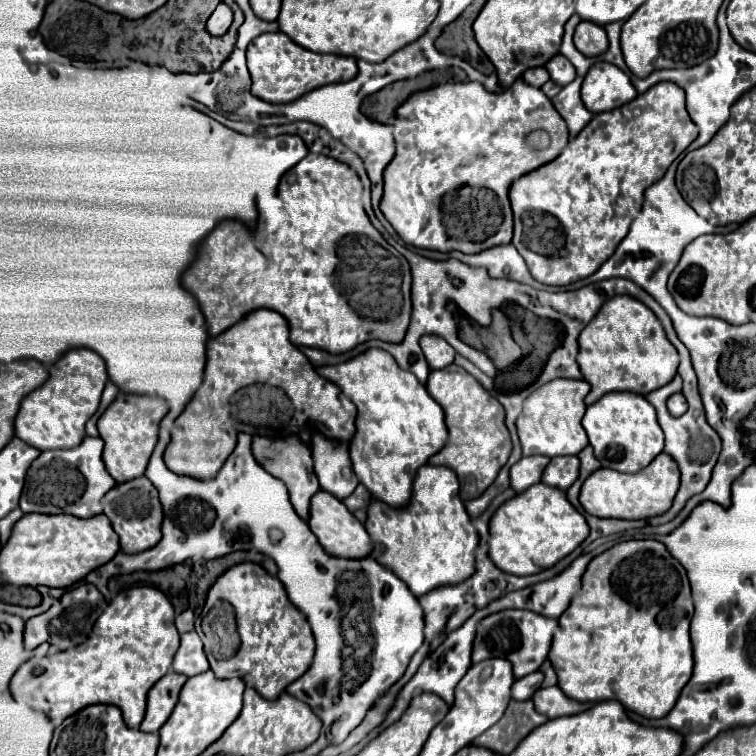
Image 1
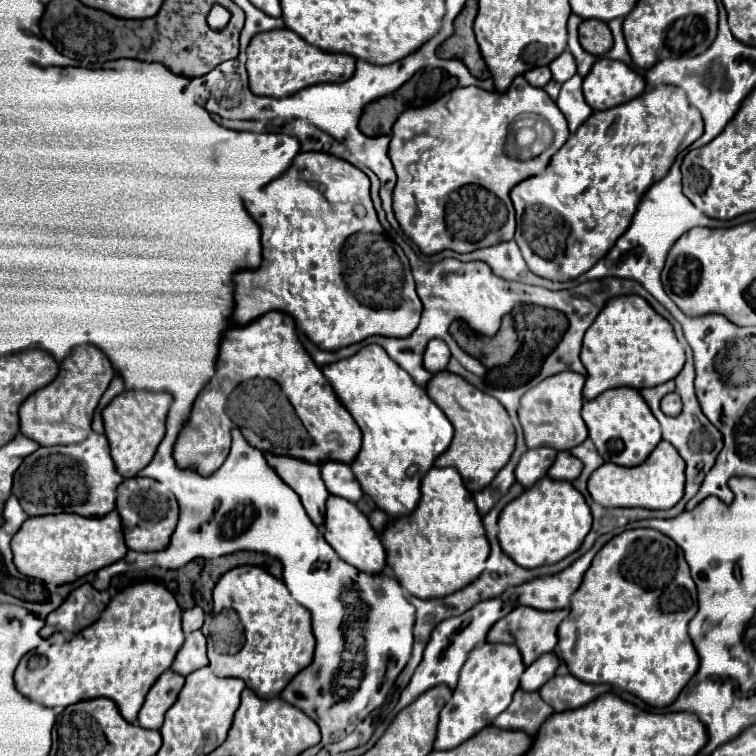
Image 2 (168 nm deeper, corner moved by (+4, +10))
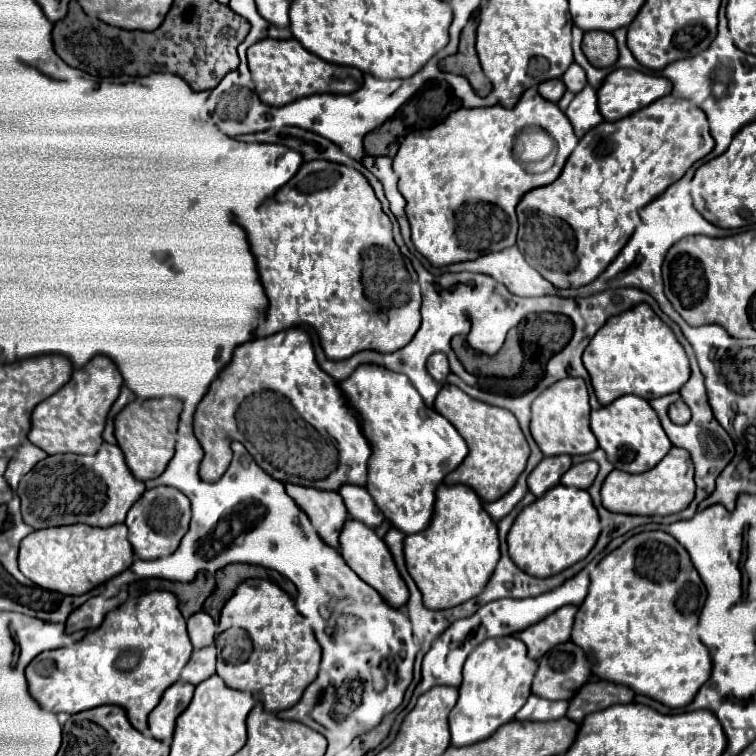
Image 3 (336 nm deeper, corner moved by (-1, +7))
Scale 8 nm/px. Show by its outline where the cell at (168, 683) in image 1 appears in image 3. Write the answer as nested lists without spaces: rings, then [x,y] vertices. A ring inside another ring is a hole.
[[[176,681],[164,691],[160,703],[148,715],[148,727],[154,739],[166,743],[172,741],[174,721],[188,707],[192,693],[194,693],[194,685],[186,681]]]

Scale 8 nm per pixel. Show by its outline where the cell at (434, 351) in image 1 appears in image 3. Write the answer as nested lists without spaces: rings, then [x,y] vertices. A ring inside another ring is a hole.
[[[434,353],[434,355],[428,359],[426,369],[428,369],[428,373],[434,377],[434,381],[444,383],[444,381],[446,381],[446,375],[450,373],[450,365],[448,365],[446,353]]]

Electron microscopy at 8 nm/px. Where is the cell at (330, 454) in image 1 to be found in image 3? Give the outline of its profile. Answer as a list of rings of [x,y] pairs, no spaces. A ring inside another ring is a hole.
[[[342,485],[338,489],[338,493],[342,495],[350,517],[362,521],[368,527],[378,527],[382,523],[384,515],[376,507],[376,503],[372,501],[372,497],[368,495],[368,491],[364,487],[360,487],[360,485]]]

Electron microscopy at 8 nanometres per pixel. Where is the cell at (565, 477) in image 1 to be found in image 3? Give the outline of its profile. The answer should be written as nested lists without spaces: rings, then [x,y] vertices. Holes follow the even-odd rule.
[[[584,461],[584,463],[578,463],[578,465],[572,465],[564,475],[562,475],[562,481],[566,487],[576,487],[576,489],[588,489],[594,481],[598,473],[598,463],[594,461]]]

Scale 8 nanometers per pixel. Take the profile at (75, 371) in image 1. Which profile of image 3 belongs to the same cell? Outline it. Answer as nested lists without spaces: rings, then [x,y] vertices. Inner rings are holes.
[[[96,355],[84,367],[74,369],[72,379],[54,395],[36,405],[32,413],[32,429],[28,433],[30,443],[36,443],[48,455],[54,453],[80,453],[92,455],[102,445],[102,431],[106,413],[116,401],[122,385],[122,375],[114,361],[106,355]]]

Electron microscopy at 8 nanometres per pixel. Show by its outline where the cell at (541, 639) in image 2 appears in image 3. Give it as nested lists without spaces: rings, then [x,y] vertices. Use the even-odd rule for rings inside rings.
[[[574,605],[562,607],[562,609],[554,611],[550,617],[538,621],[518,633],[512,633],[512,635],[526,643],[532,659],[540,659],[554,645],[560,645],[570,639],[576,611],[578,611],[578,607],[574,607]]]

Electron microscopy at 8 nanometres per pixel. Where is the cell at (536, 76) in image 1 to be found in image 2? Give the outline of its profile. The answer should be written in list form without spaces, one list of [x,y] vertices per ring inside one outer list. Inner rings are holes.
[[[535,68],[525,74],[525,80],[529,84],[535,84],[537,88],[543,88],[551,80],[551,72],[549,72],[549,68]]]

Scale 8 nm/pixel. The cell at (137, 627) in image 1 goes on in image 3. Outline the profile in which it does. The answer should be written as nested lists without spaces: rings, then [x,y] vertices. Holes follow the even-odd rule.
[[[150,591],[140,595],[132,603],[124,603],[116,607],[112,613],[108,613],[108,617],[102,621],[98,629],[90,631],[86,637],[73,645],[60,647],[54,651],[44,651],[38,657],[34,657],[30,665],[26,667],[26,679],[28,679],[28,689],[34,701],[48,711],[80,713],[98,705],[120,705],[126,711],[132,727],[148,735],[148,723],[146,723],[148,713],[158,705],[162,693],[180,677],[180,671],[186,665],[190,653],[192,653],[192,643],[188,639],[186,619],[182,617],[178,609],[176,595],[170,591]],[[126,651],[138,655],[140,659],[136,667],[128,671],[120,671],[116,669],[116,661]]]

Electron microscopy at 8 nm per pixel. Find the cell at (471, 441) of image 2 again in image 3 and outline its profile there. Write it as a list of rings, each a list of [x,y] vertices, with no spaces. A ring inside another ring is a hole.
[[[450,383],[442,385],[442,389],[434,401],[434,409],[456,427],[456,431],[464,437],[464,441],[468,445],[466,459],[458,465],[458,469],[448,473],[448,477],[444,481],[462,483],[462,485],[472,487],[482,501],[496,501],[506,491],[510,491],[512,485],[516,483],[518,475],[524,471],[526,459],[530,455],[528,443],[520,431],[516,417],[506,409],[472,399],[462,389],[458,389],[456,385],[450,385]]]

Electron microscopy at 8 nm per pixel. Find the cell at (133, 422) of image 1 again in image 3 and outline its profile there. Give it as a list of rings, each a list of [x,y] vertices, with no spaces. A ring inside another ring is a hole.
[[[162,397],[162,399],[134,399],[116,415],[114,435],[118,447],[126,457],[126,465],[136,479],[140,481],[154,479],[166,469],[168,461],[174,455],[180,411],[182,411],[182,403],[178,399]]]

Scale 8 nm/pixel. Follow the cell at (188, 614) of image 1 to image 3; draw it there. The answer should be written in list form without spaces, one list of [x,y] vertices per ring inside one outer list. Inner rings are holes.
[[[204,611],[192,615],[188,619],[188,635],[190,635],[190,641],[192,641],[194,649],[210,645],[214,641],[214,635],[216,635],[214,619]]]

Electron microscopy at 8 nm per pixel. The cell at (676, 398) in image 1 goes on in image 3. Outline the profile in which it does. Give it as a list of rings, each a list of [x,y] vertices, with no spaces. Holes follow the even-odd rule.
[[[682,399],[670,405],[668,415],[670,415],[670,419],[672,419],[674,423],[688,423],[688,421],[690,421],[690,409],[684,405]]]

